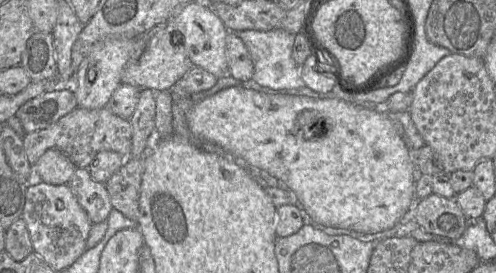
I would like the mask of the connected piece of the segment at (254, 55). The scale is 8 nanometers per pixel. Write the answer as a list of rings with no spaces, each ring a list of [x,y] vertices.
[[[283,29],[270,31],[242,30],[236,32],[247,47],[253,65],[252,79],[261,86],[272,89],[295,89],[306,86],[300,76],[300,67],[292,58],[292,48],[296,34]]]

